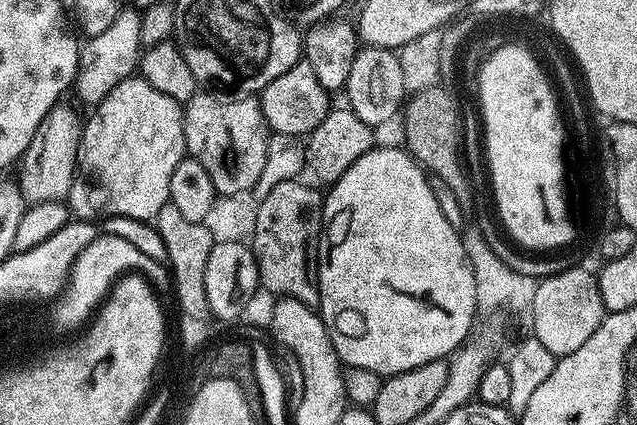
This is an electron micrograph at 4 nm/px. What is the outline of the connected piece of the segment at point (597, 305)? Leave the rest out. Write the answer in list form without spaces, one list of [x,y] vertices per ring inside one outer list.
[[[574,266],[546,276],[535,293],[534,326],[532,335],[555,357],[563,357],[579,350],[595,330],[604,322],[607,313],[601,297],[601,286],[596,275],[585,268]]]

